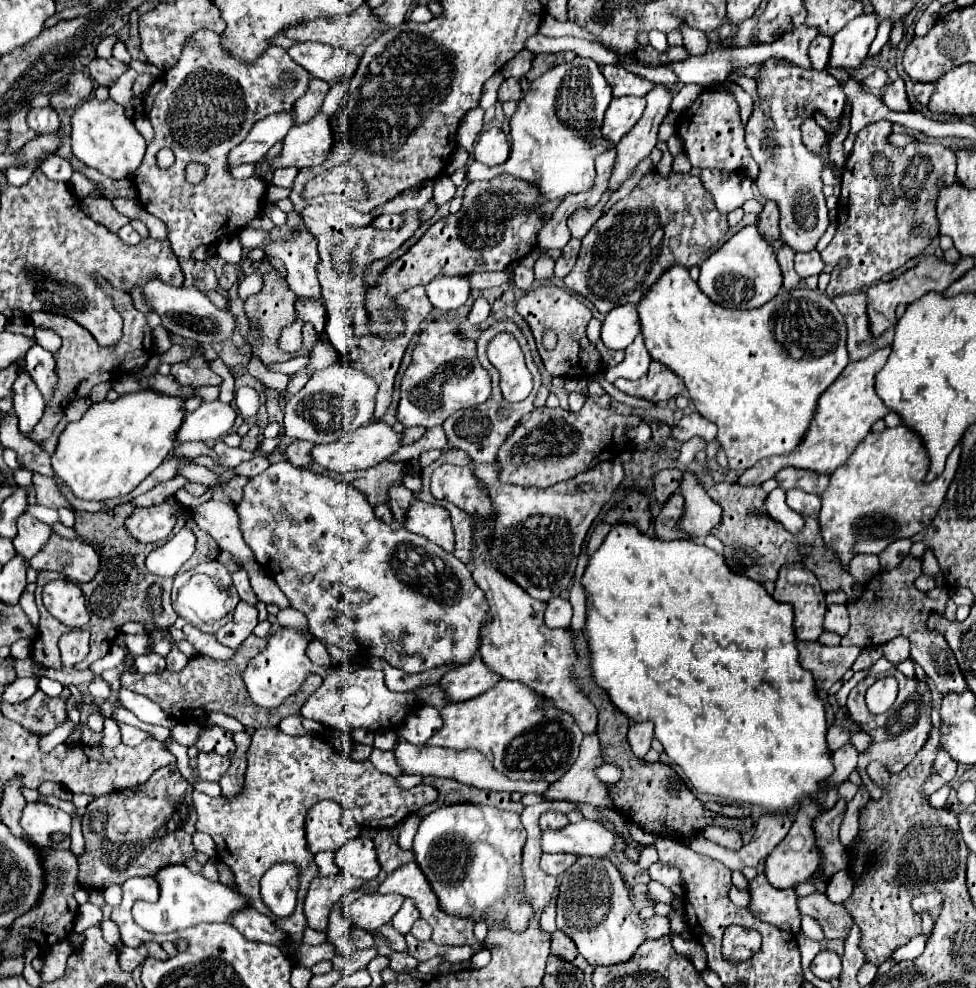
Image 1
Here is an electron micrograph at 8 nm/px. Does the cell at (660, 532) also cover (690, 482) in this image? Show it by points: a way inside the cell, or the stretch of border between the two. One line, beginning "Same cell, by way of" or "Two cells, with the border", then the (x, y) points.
Two cells, with the border (678, 491), (683, 495), (684, 508), (682, 516), (678, 519), (678, 523), (676, 523), (676, 529), (679, 529), (682, 533), (689, 535), (690, 539)

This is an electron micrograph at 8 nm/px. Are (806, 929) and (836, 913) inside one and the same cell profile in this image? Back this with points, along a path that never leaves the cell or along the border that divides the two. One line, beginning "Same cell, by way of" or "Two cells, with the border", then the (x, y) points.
Two cells, with the border (802, 915), (811, 916), (811, 918), (817, 920), (817, 922), (821, 925), (823, 932), (825, 933), (825, 941)

